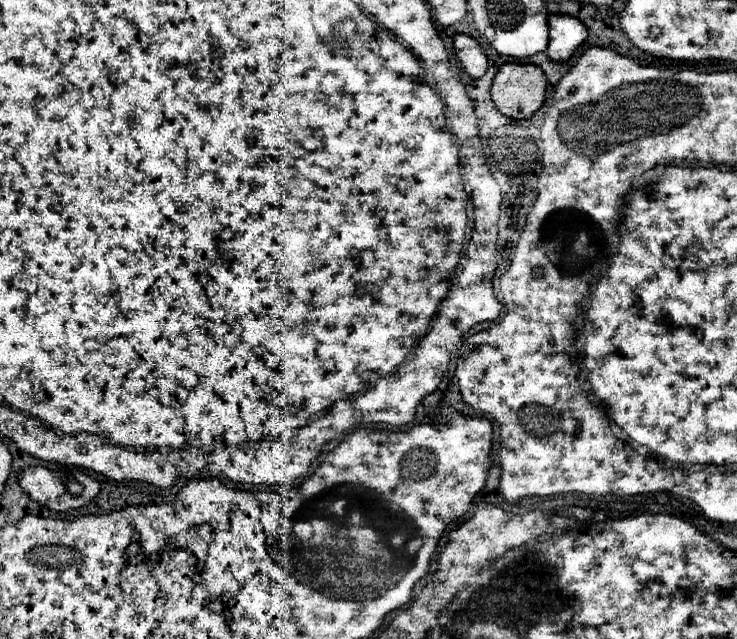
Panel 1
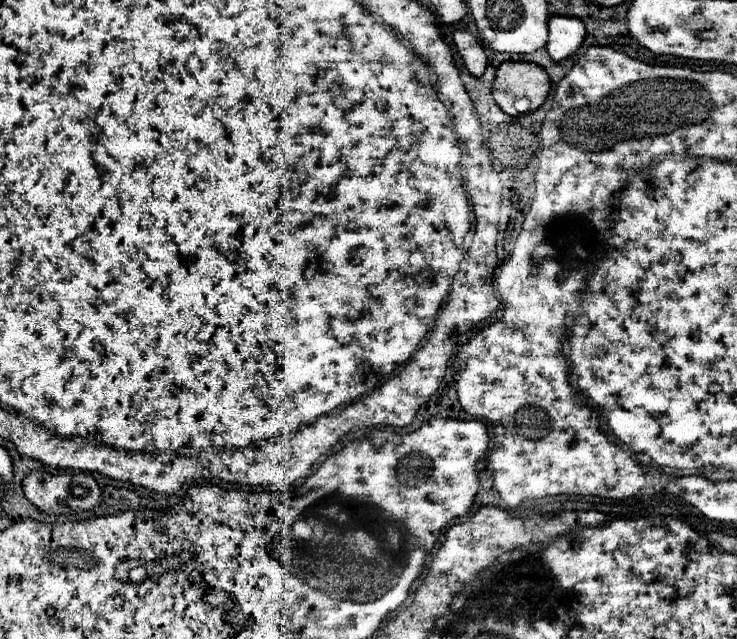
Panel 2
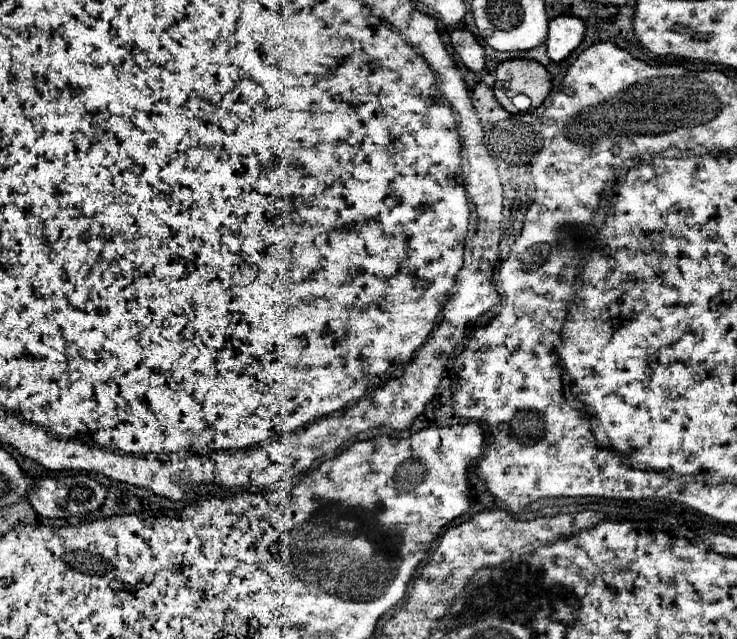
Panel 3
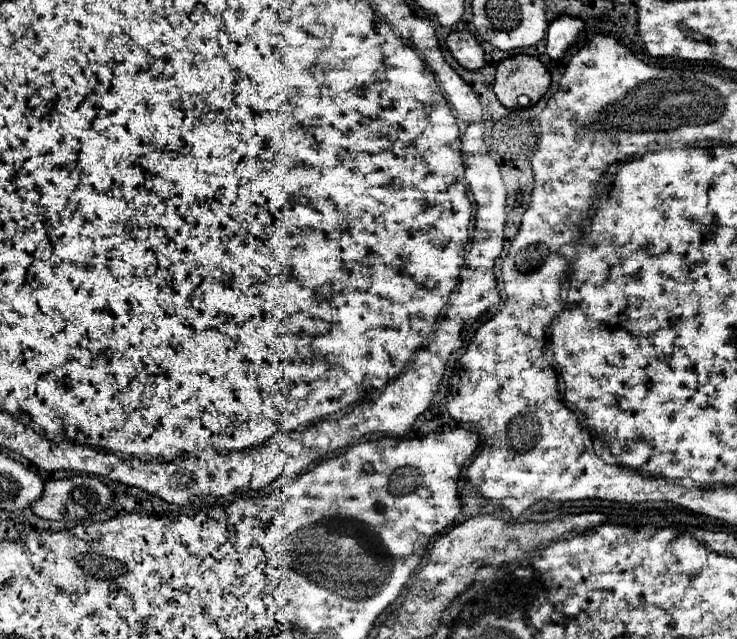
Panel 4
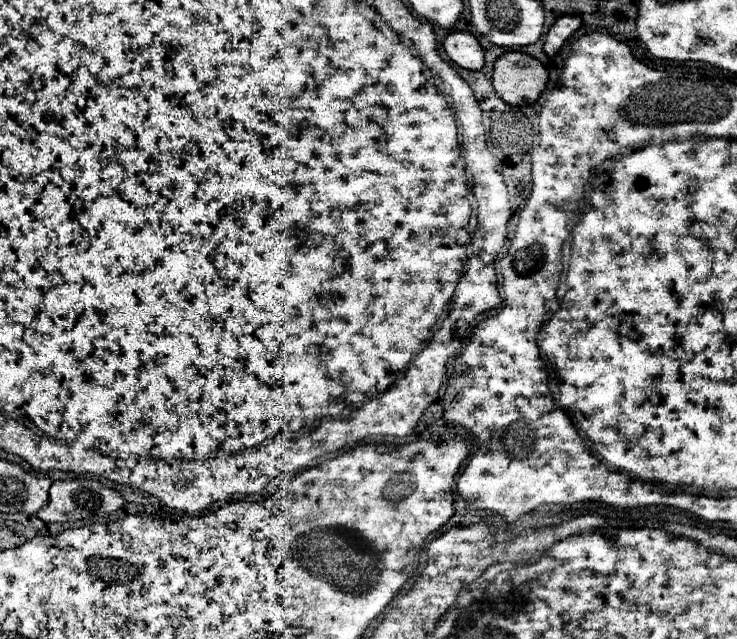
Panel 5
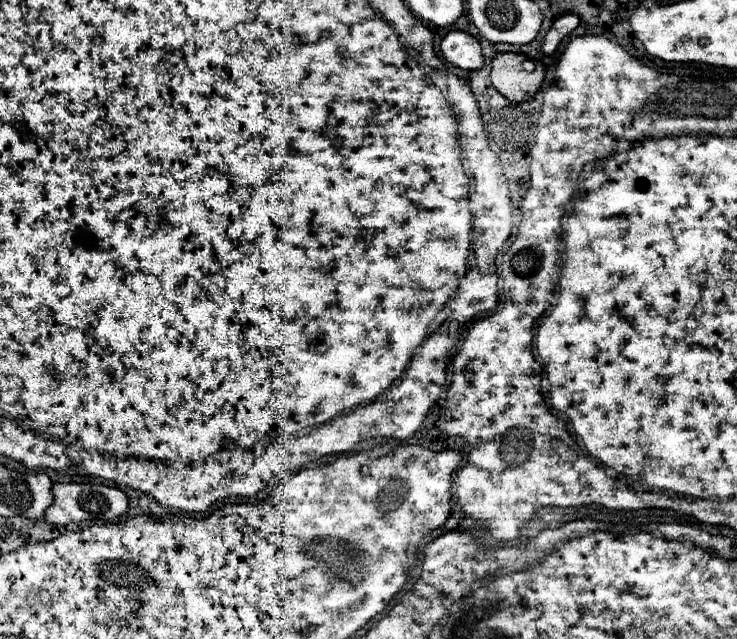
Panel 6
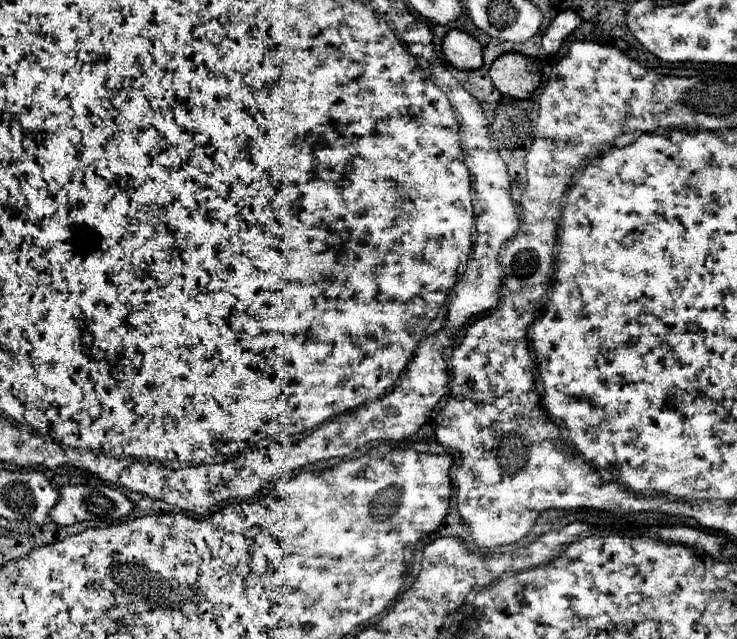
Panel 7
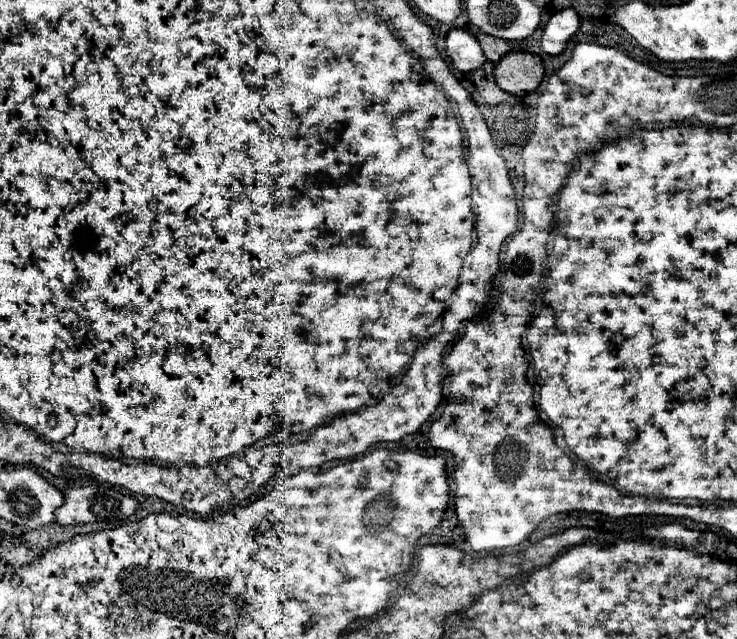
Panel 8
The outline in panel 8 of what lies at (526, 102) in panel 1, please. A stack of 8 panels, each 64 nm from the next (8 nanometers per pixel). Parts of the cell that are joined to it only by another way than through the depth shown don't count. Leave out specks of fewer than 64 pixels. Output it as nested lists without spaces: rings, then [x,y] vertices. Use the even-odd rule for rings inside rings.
[[[508,52],[494,66],[496,84],[514,96],[526,96],[538,88],[544,76],[542,58],[528,52]]]

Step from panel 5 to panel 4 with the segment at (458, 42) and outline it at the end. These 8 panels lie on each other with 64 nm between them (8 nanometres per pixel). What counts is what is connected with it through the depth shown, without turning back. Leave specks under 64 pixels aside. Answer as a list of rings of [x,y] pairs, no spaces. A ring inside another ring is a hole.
[[[460,30],[460,32],[450,32],[448,34],[448,50],[452,52],[452,56],[458,60],[460,66],[464,66],[466,70],[480,70],[486,60],[484,60],[484,50],[478,44],[478,40],[474,38],[474,34],[470,34],[468,30]]]

